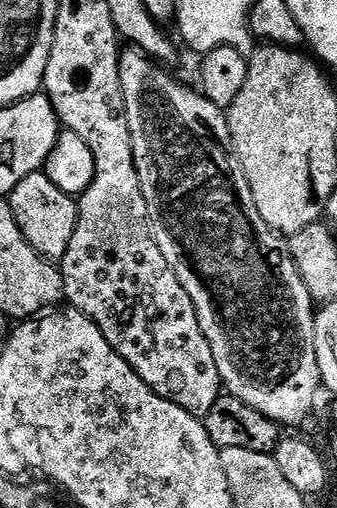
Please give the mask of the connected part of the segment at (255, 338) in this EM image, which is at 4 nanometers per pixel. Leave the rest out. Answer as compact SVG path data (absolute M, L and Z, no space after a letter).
M128 46L119 56L119 72L121 73L121 93L125 93L125 109L129 117L129 133L133 141L133 157L137 165L137 173L141 177L141 189L147 202L147 208L152 216L163 226L163 232L158 232L157 238L161 253L165 253L165 261L169 261L169 269L177 273L177 281L185 285L185 293L189 293L189 301L197 309L197 321L201 325L201 333L205 341L209 341L209 349L213 349L213 361L217 361L219 378L226 394L237 397L245 405L265 413L273 422L295 427L303 423L311 415L315 407L315 398L321 392L321 380L317 369L317 349L315 348L315 316L317 304L312 299L309 289L305 287L305 281L301 279L301 273L297 271L297 265L291 256L288 240L265 225L265 217L257 213L257 201L253 201L253 189L249 185L249 177L245 177L245 169L241 165L239 155L233 145L233 137L229 129L226 110L213 101L209 101L194 86L186 87L178 83L170 75L166 66L160 65L151 59L144 51L137 47Z

